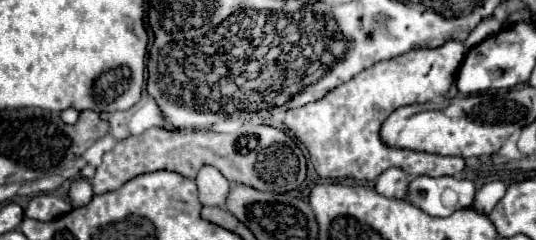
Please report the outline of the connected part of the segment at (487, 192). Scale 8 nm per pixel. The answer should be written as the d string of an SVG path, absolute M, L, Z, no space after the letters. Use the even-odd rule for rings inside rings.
M502 181L486 183L482 189L478 189L472 209L476 209L478 213L486 213L488 215L490 209L494 209L494 205L504 197L504 193L506 193L506 185Z

